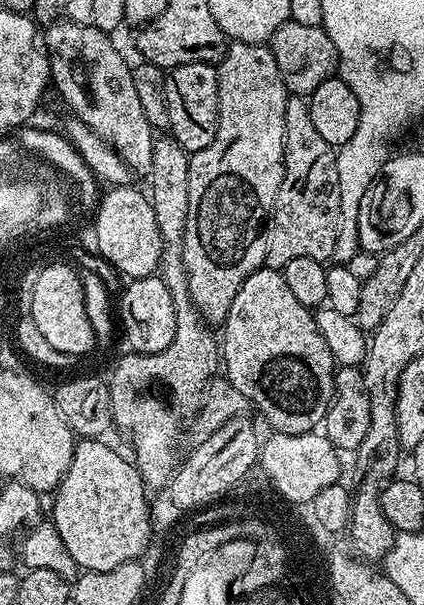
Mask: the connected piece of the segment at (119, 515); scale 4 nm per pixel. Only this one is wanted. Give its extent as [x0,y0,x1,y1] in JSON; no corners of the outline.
[50,439,152,572]

